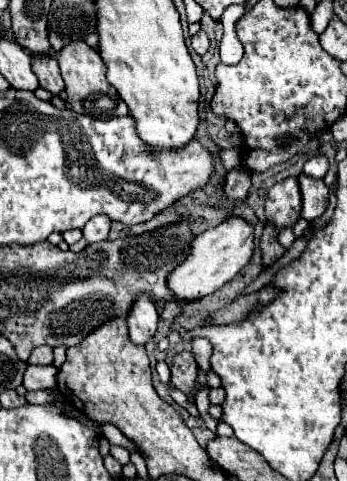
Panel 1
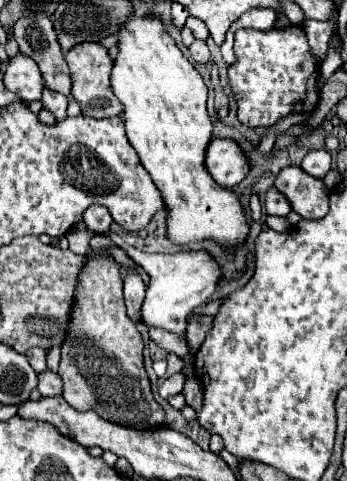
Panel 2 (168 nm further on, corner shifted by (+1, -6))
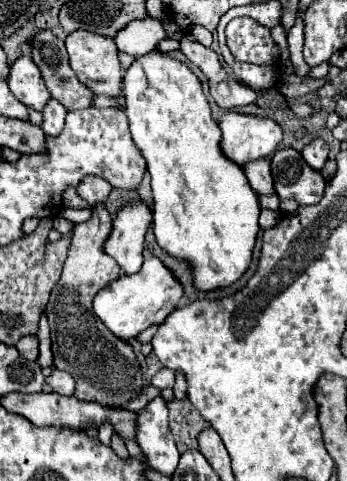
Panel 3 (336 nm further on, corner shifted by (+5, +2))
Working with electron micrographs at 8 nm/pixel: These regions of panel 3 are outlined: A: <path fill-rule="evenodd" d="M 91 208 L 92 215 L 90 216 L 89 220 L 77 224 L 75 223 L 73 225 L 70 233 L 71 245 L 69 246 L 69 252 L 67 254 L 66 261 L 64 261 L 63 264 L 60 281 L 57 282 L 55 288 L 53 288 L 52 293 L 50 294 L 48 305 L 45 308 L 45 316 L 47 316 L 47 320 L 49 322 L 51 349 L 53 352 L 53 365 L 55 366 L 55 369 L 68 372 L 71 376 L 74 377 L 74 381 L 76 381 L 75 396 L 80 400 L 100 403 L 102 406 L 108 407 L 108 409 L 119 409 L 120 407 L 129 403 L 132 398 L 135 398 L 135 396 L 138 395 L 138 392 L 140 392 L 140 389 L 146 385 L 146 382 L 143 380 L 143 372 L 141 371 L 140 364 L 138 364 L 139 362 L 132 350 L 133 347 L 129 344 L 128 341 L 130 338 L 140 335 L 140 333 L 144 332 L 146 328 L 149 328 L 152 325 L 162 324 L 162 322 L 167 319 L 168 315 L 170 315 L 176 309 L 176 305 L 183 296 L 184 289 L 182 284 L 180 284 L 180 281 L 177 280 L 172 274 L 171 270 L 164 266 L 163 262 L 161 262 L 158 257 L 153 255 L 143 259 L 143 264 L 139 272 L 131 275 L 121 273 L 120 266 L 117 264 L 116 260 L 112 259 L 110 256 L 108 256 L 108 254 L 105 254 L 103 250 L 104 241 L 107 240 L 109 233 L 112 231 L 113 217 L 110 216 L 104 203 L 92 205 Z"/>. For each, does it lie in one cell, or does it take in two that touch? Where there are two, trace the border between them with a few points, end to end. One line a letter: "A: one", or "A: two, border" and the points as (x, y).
A: two, border (121, 275), (92, 297), (91, 308), (96, 317), (117, 338), (127, 342)

